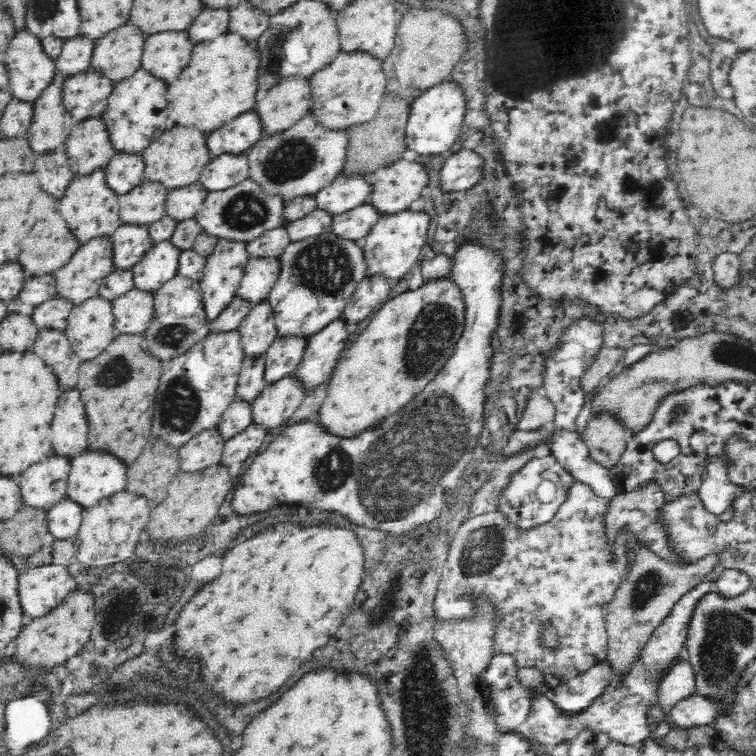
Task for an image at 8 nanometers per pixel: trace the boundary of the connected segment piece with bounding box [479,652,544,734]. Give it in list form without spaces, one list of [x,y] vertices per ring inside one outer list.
[[[495,652],[492,655],[492,658],[490,659],[490,662],[488,663],[488,666],[486,666],[486,668],[484,668],[484,672],[482,672],[482,674],[481,674],[481,680],[480,680],[479,684],[480,684],[480,686],[483,690],[483,694],[485,695],[485,704],[486,704],[487,708],[489,708],[491,720],[496,725],[496,728],[498,729],[498,732],[500,732],[500,734],[501,733],[507,733],[507,732],[510,732],[510,731],[517,731],[519,729],[524,728],[526,717],[528,716],[528,712],[530,710],[530,706],[532,706],[532,699],[536,695],[544,695],[544,694],[532,694],[532,692],[528,692],[528,688],[526,688],[526,686],[524,686],[520,682],[520,679],[519,679],[519,676],[518,676],[518,669],[519,668],[520,668],[520,666],[517,665],[515,656],[513,654],[510,654],[509,652]]]

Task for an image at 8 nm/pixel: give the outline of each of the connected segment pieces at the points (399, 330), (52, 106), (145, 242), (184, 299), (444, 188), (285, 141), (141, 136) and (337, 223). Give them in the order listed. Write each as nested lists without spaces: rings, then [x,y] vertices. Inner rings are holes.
[[[450,279],[428,282],[416,291],[409,290],[388,300],[371,316],[370,324],[340,358],[332,380],[328,382],[328,396],[318,412],[320,426],[334,436],[354,438],[412,402],[416,394],[420,394],[424,386],[436,378],[438,370],[444,366],[454,345],[462,337],[464,309],[460,290]]]
[[[58,73],[54,84],[45,88],[45,91],[33,102],[32,120],[24,134],[35,158],[40,154],[49,155],[60,147],[65,146],[74,125],[68,110],[62,104],[60,95],[62,84],[66,80]]]
[[[122,225],[108,237],[112,243],[112,263],[116,272],[128,272],[150,250],[152,239],[146,225]]]
[[[178,274],[153,293],[154,316],[143,334],[152,355],[161,362],[181,357],[194,344],[209,336],[209,318],[200,282]]]
[[[460,149],[442,158],[438,172],[438,189],[442,193],[455,193],[478,185],[484,171],[484,159],[477,152]]]
[[[308,114],[287,131],[262,137],[245,153],[249,179],[258,183],[268,196],[280,197],[284,202],[301,196],[314,197],[342,173],[346,148],[344,132],[326,130]]]
[[[137,70],[130,78],[122,81],[119,85],[113,86],[110,96],[108,96],[106,109],[102,112],[102,121],[108,130],[108,139],[112,147],[118,146],[118,152],[126,154],[138,154],[146,144],[146,134],[140,130],[152,130],[156,128],[154,124],[160,124],[160,112],[158,104],[166,104],[164,100],[166,86],[164,82],[156,80],[155,76],[145,70]]]
[[[363,204],[332,217],[331,232],[351,241],[364,238],[379,218],[378,211],[370,204]]]

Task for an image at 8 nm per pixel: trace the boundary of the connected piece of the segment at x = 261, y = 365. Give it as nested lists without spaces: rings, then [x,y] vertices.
[[[245,357],[241,368],[240,376],[237,380],[235,392],[236,400],[251,402],[267,387],[264,380],[265,357],[250,359]]]

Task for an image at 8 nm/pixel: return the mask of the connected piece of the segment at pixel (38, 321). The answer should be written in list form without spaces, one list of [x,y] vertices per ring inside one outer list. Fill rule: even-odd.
[[[57,297],[34,308],[30,319],[39,331],[64,331],[72,309],[72,304]]]

